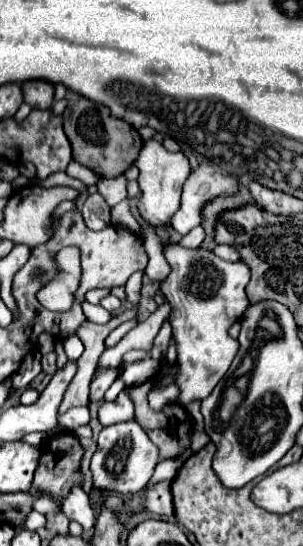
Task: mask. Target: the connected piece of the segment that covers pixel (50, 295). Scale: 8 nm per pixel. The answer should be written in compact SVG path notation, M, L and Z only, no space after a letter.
M65 247L57 251L55 263L59 273L53 281L39 289L37 301L49 311L67 311L73 305L73 295L79 287L81 265L79 265L79 249Z

